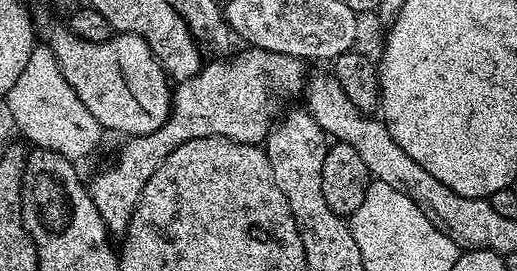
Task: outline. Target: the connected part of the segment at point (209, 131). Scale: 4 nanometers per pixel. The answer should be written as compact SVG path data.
M256 48L241 49L245 50L239 51L237 55L234 53L228 60L213 60L217 62L211 63L210 66L209 63L202 65L195 76L180 79L171 94L167 121L159 128L155 128L155 132L130 137L126 141L129 143L118 152L117 159L110 166L103 167L94 176L93 182L88 183L89 195L93 198L95 208L99 208L103 216L106 230L117 236L124 235L137 207L139 196L143 188L147 188L147 180L155 176L159 164L163 164L163 160L167 160L169 153L179 148L179 144L187 144L187 140L196 138L229 138L233 142L245 142L248 146L264 143L265 136L275 118L273 98L289 98L292 94L300 95L304 91L307 85L307 73L305 74L306 63L302 59Z

